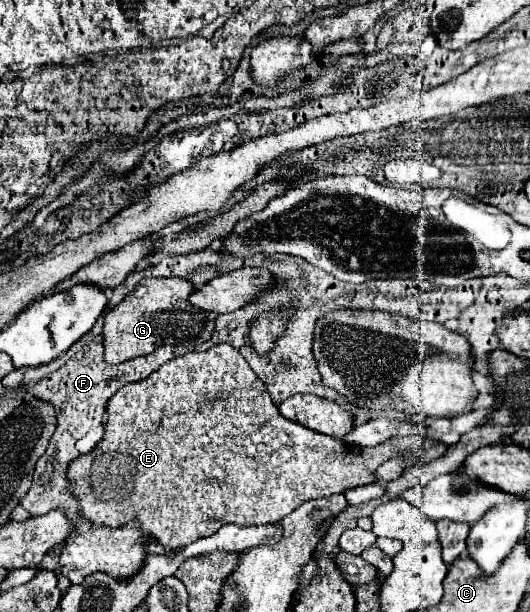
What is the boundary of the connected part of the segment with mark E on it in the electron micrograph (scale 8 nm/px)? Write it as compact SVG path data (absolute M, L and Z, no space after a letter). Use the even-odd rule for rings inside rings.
M221 342L205 352L189 352L173 358L149 378L117 390L107 402L103 438L91 452L69 462L65 474L69 478L69 490L77 498L81 518L93 526L107 528L137 522L145 538L161 542L167 550L177 550L215 534L223 524L273 524L305 500L371 484L375 468L399 450L423 450L429 460L445 452L443 444L435 444L423 436L393 438L391 442L375 448L349 446L283 418L265 384L255 376L245 358L233 346Z

